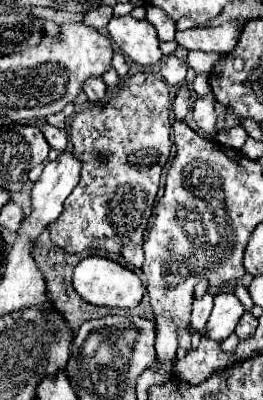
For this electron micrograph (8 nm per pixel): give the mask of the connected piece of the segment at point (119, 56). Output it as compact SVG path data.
M115 47L115 55L113 55L113 69L119 73L121 79L127 79L127 73L129 73L129 65L125 63L125 57L123 53Z

